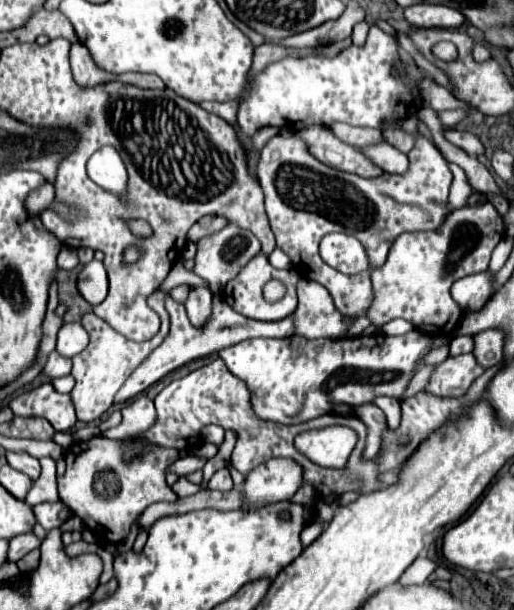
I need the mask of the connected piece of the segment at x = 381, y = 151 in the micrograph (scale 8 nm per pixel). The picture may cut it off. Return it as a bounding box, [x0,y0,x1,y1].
[357,141,409,173]

